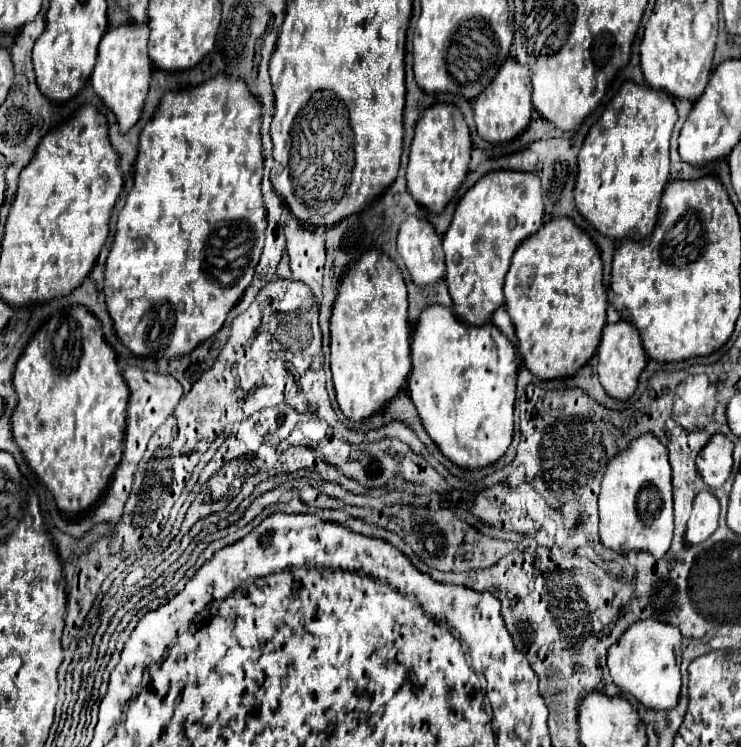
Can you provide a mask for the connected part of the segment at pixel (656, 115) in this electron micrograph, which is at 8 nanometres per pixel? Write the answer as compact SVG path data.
M628 80L622 84L616 96L606 104L600 120L590 128L578 154L578 178L574 188L574 202L576 202L576 210L600 234L616 240L622 238L644 240L646 236L650 236L656 224L660 196L668 182L668 172L670 172L668 148L670 148L670 136L676 118L678 116L672 96L666 96L666 92L662 90L654 90L650 86Z

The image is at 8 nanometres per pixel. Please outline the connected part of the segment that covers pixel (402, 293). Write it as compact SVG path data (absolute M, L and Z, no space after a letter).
M370 250L342 276L330 316L330 370L342 412L360 422L382 410L406 386L410 368L406 284L388 256L382 256L380 250Z

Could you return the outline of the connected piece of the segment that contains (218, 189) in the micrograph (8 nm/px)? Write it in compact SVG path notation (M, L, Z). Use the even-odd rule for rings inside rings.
M220 72L214 78L192 88L164 94L154 116L142 128L140 150L134 164L134 186L126 198L126 206L118 214L116 234L114 234L110 254L106 258L106 278L104 278L104 294L106 294L106 306L110 312L110 318L114 322L118 338L124 342L124 346L132 354L146 356L146 358L174 358L174 356L192 352L200 342L208 340L222 328L226 314L242 298L244 290L250 286L254 268L260 260L260 252L264 246L264 228L266 228L266 210L262 200L264 156L262 156L262 142L260 142L260 116L262 116L262 104L258 102L256 96L250 94L250 90L246 88L246 82L230 80L230 76Z

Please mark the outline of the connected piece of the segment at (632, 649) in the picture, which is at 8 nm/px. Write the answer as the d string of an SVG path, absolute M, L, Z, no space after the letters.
M640 620L632 624L610 648L608 648L608 668L614 684L646 708L670 710L676 706L682 686L680 676L680 630L658 622Z

